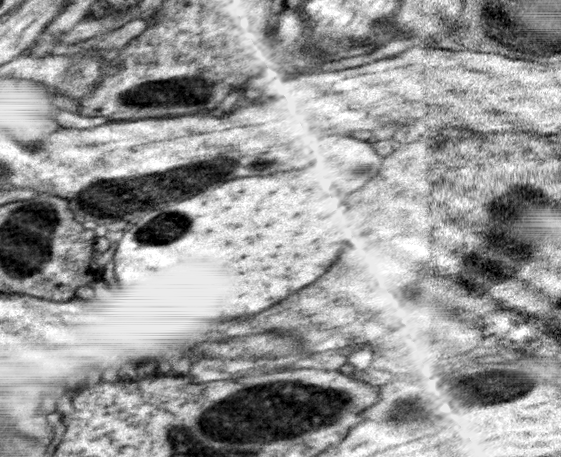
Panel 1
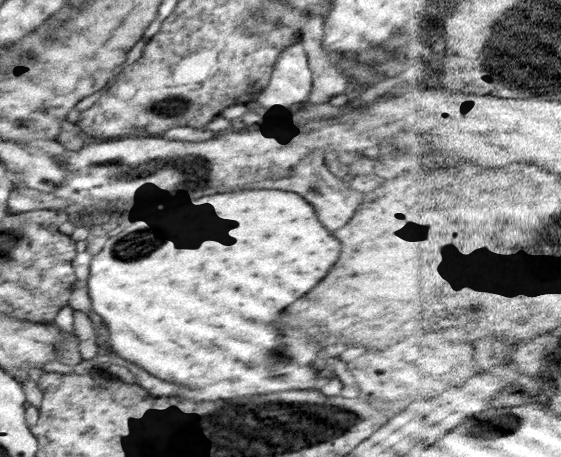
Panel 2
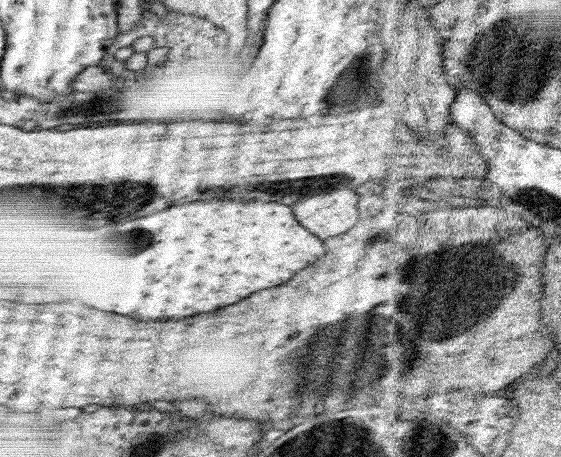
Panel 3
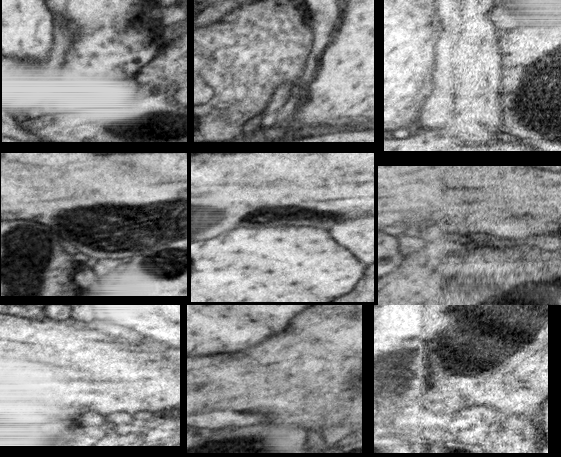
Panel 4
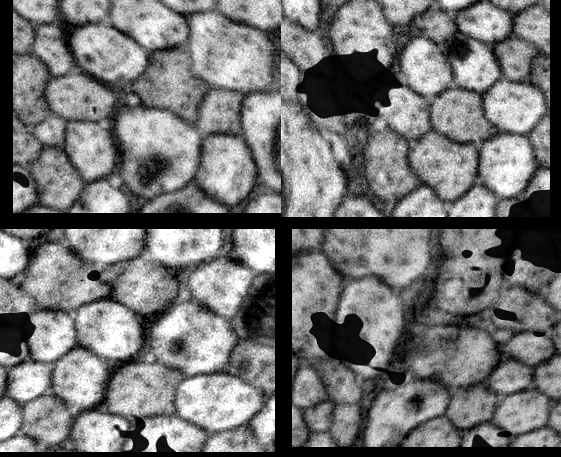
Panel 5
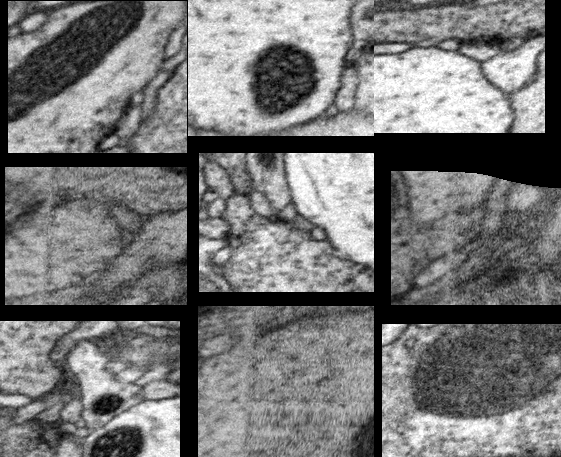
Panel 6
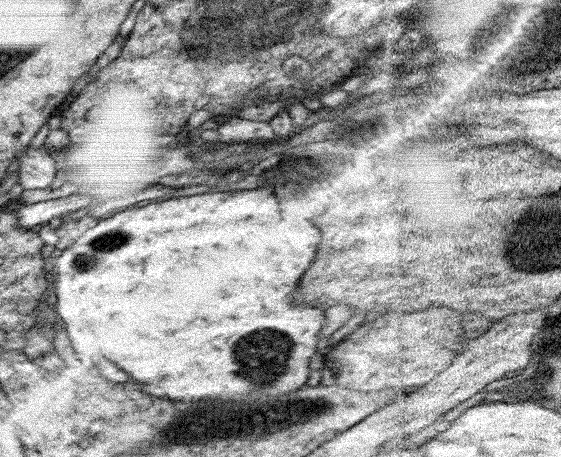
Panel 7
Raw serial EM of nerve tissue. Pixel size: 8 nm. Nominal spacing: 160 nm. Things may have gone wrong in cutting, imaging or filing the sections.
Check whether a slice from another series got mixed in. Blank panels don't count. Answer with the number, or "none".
5

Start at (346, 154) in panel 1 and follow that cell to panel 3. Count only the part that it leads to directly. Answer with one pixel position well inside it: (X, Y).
(329, 214)

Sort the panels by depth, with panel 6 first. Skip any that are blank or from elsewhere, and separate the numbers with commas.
6, 7, 2, 1, 4, 3

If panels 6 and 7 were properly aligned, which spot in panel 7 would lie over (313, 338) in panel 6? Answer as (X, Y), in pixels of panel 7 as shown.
(460, 138)

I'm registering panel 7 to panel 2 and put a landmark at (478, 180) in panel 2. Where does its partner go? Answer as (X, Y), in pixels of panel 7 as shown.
(461, 174)

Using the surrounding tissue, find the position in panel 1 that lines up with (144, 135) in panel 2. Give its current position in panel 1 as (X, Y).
(162, 119)

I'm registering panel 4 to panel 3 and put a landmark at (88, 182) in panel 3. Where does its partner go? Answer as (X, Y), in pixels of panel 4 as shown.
(132, 204)

